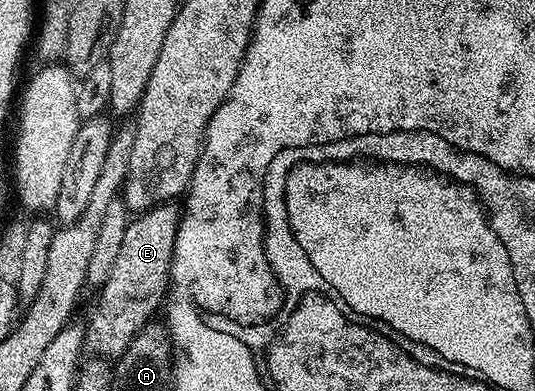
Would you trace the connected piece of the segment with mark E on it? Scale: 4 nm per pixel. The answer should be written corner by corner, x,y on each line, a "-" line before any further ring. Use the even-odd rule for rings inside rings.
165,203
155,205
153,209
147,209
129,220
114,271
110,271
110,279
99,286
100,298
96,301
96,310
86,321
86,345
89,350
97,349
111,359
120,358
136,334
155,318
152,316
156,308
165,304
181,212
179,204

